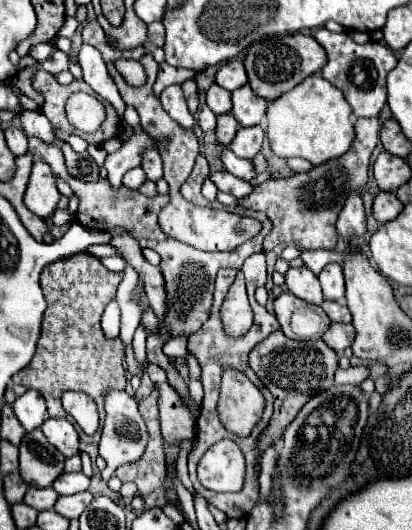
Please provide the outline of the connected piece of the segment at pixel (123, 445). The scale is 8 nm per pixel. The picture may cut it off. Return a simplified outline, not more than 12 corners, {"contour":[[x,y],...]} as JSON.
{"contour":[[107,391],[99,455],[109,481],[139,461],[149,433],[137,401]]}

